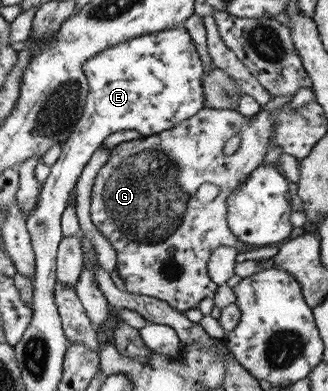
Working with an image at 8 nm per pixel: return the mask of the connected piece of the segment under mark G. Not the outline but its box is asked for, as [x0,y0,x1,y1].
[91,107,276,313]

